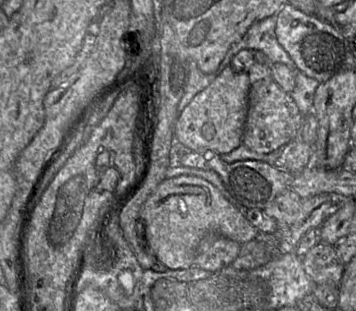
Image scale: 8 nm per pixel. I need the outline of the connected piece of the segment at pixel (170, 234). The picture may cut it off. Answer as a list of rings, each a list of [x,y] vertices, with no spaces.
[[[192,175],[163,180],[143,204],[138,219],[144,221],[149,246],[170,270],[192,267],[196,249],[208,233],[217,233],[244,244],[260,232],[246,218],[244,210],[227,200],[218,188]]]

